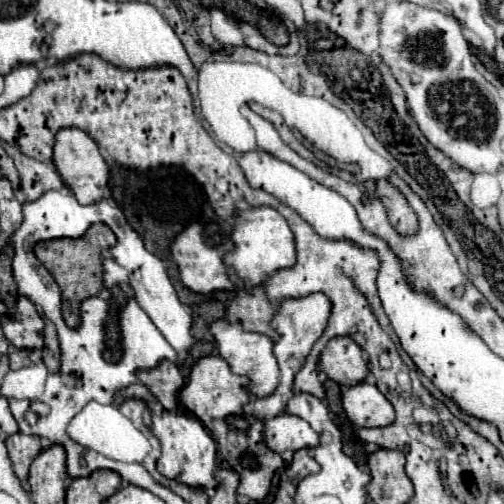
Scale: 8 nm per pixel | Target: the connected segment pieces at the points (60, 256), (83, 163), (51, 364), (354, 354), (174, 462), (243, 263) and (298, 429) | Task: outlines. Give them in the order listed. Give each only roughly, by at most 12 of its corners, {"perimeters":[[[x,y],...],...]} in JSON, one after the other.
{"perimeters":[[[96,223],[80,239],[42,241],[36,257],[62,291],[68,327],[98,295],[102,253],[116,235]],[[82,129],[56,135],[54,165],[82,205],[98,203],[110,167]],[[48,319],[42,361],[50,373],[60,369],[56,327]],[[334,337],[320,369],[338,385],[362,383],[368,363],[350,337]],[[154,415],[158,471],[216,487],[216,441],[192,415]],[[272,207],[238,213],[226,265],[248,291],[296,265],[294,233]],[[296,415],[266,421],[276,453],[316,447],[316,431]]]}

